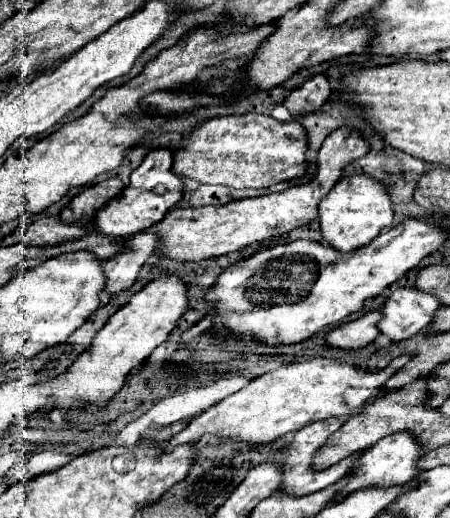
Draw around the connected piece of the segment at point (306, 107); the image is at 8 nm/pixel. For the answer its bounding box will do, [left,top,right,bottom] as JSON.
[284,75,330,115]

